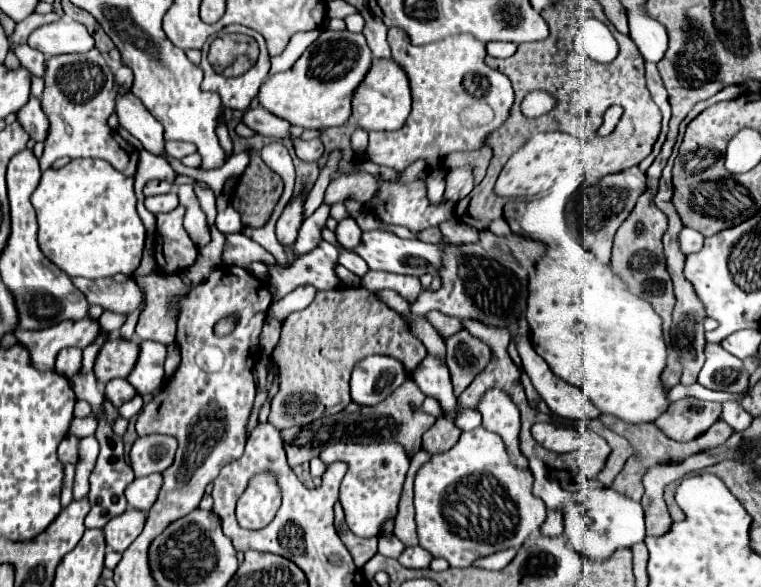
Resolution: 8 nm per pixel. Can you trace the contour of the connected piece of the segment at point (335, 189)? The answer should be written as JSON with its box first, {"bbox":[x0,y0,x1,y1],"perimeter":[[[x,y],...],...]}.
{"bbox":[323,171,378,205],"perimeter":[[[356,171],[350,175],[342,173],[330,181],[323,203],[332,205],[337,203],[337,199],[343,201],[343,199],[352,198],[364,205],[376,193],[376,189],[378,189],[378,181],[370,173],[364,173],[364,171]]]}

